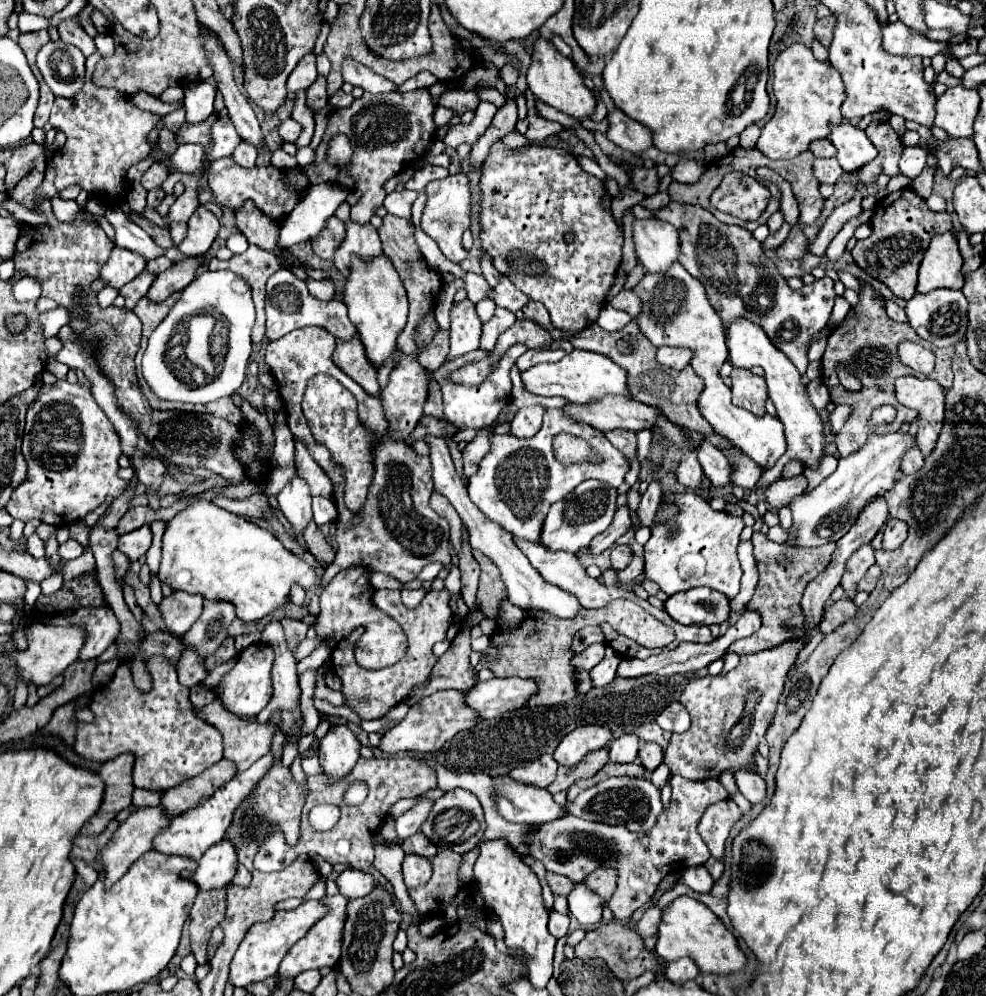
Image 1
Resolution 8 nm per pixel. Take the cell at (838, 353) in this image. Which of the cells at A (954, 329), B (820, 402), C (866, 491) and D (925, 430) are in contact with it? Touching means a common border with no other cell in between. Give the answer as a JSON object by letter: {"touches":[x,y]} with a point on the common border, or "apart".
{"A":{"touches":[927,340]},"B":{"touches":[828,391]},"C":{"touches":[859,447]},"D":{"touches":[896,396]}}

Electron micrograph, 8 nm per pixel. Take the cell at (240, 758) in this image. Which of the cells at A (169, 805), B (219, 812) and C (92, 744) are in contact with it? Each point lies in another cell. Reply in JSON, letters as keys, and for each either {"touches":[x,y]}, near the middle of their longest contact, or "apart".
{"A":{"touches":[231,762]},"B":{"touches":[253,763]},"C":{"touches":[213,726]}}

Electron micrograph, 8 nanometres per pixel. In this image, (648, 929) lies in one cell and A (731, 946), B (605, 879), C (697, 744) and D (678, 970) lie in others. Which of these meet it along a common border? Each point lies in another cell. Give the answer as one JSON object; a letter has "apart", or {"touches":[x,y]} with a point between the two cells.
{"A":{"touches":[656,930]},"B":"apart","C":"apart","D":"apart"}

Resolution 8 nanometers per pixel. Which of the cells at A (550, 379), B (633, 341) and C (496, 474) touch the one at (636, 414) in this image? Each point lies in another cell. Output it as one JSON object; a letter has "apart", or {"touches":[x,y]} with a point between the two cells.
{"A":{"touches":[599,399]},"B":{"touches":[649,404]},"C":{"touches":[582,422]}}

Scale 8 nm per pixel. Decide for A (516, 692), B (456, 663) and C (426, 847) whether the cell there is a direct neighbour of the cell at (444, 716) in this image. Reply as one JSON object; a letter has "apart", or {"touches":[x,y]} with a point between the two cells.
{"A":{"touches":[470,706]},"B":{"touches":[435,692]},"C":"apart"}

